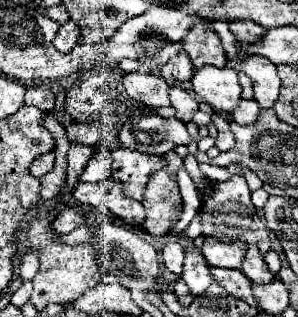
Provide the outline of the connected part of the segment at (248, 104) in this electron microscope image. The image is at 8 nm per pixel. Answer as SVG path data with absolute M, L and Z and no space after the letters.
M243 100L239 110L235 110L235 114L231 114L231 116L233 116L233 120L237 124L253 124L259 118L259 110L261 108L259 108L259 104L255 100Z

